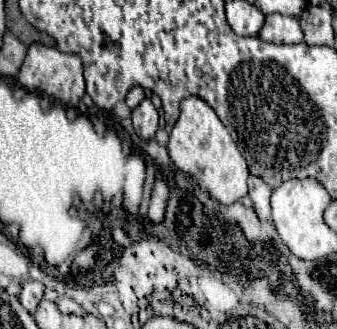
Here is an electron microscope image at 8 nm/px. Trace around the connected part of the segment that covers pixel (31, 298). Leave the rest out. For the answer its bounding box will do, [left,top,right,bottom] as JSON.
[19,281,43,313]

